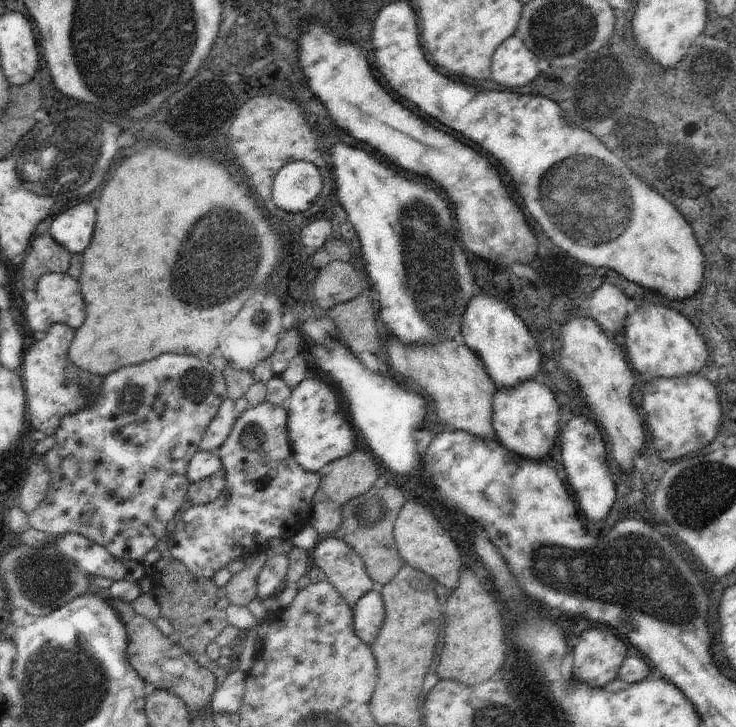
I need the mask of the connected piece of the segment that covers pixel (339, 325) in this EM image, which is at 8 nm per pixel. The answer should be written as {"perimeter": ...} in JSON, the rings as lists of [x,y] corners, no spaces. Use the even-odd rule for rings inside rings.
{"perimeter":[[[362,292],[351,301],[328,309],[342,341],[354,354],[378,352],[380,336],[376,329],[377,311],[372,306],[373,294]]]}

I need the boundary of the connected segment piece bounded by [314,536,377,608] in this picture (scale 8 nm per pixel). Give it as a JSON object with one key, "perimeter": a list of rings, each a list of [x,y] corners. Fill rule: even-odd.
{"perimeter":[[[330,536],[320,540],[314,548],[314,564],[352,608],[362,596],[377,588],[368,576],[362,558],[342,539]]]}

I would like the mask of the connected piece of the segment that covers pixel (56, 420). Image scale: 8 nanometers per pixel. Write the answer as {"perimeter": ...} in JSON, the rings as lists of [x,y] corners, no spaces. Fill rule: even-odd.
{"perimeter":[[[64,323],[51,324],[44,338],[24,350],[21,379],[25,388],[26,412],[29,429],[41,430],[50,436],[58,430],[66,416],[72,416],[98,400],[98,384],[104,377],[84,372],[68,358],[68,351],[74,340],[76,329]]]}

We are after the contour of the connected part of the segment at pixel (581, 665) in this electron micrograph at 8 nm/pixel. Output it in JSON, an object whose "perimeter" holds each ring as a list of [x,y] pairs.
{"perimeter":[[[606,627],[584,630],[579,636],[578,644],[572,648],[574,682],[588,684],[590,688],[604,688],[618,677],[620,666],[631,651],[630,645],[613,629]]]}

